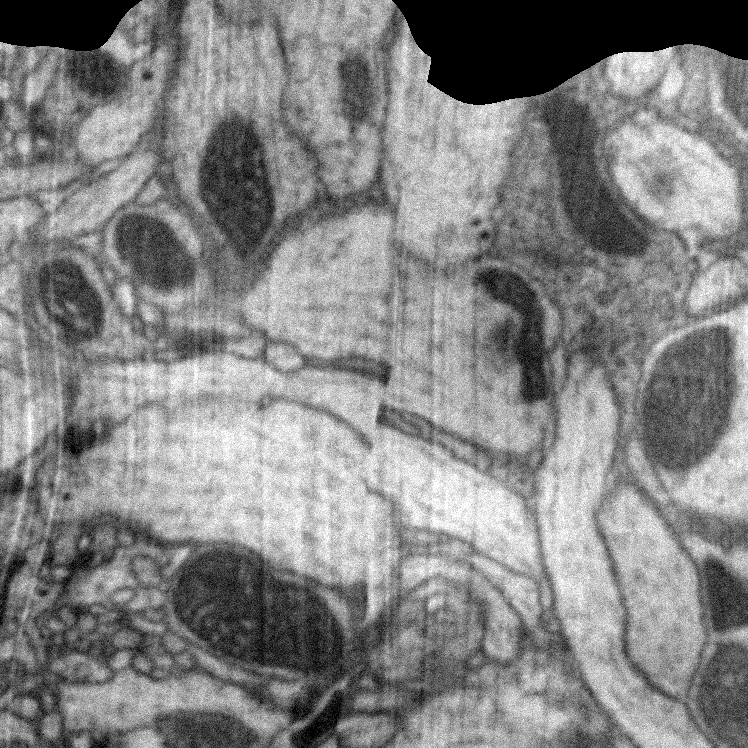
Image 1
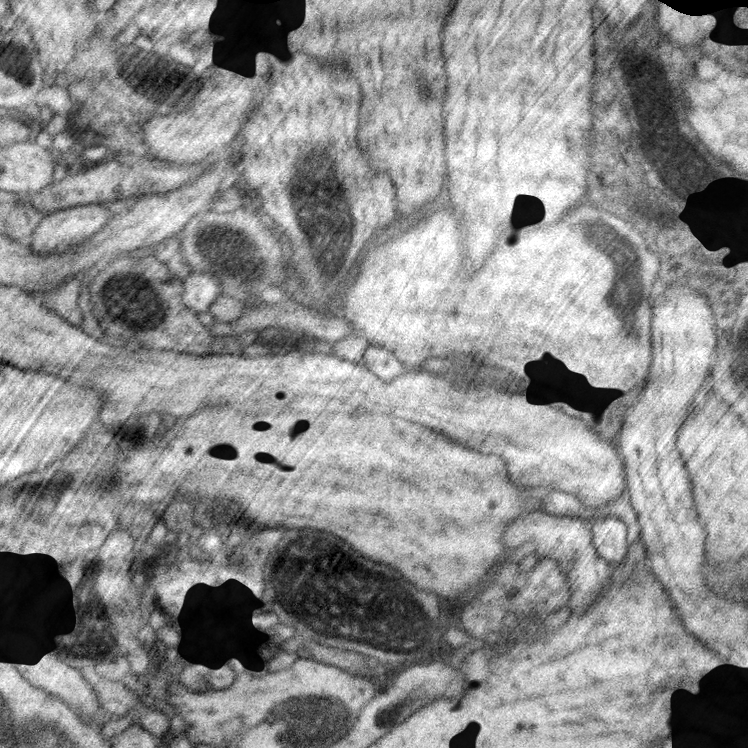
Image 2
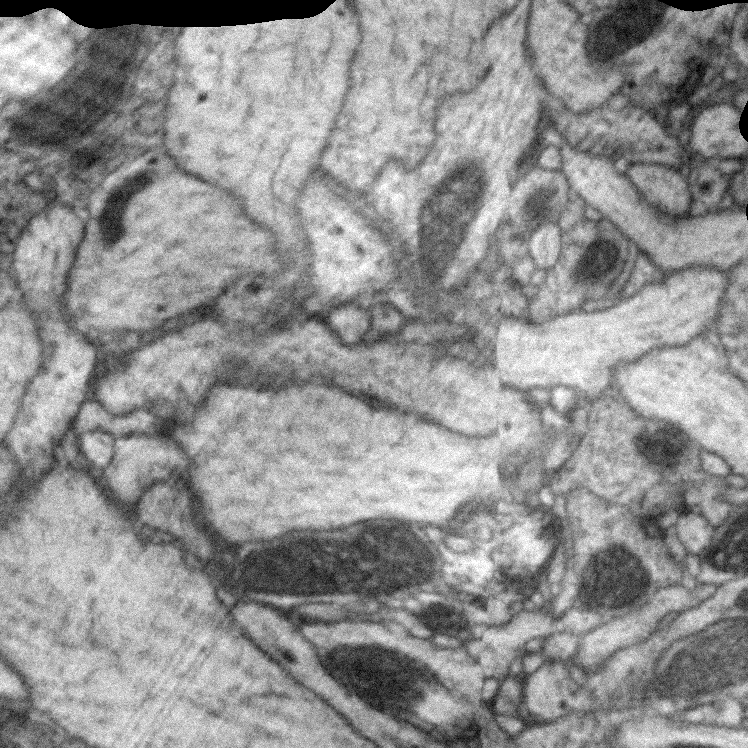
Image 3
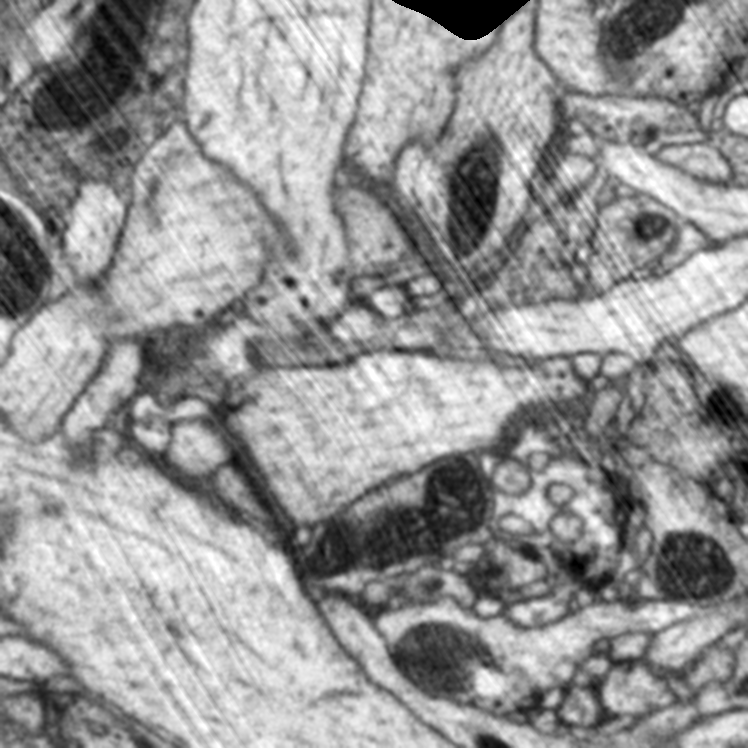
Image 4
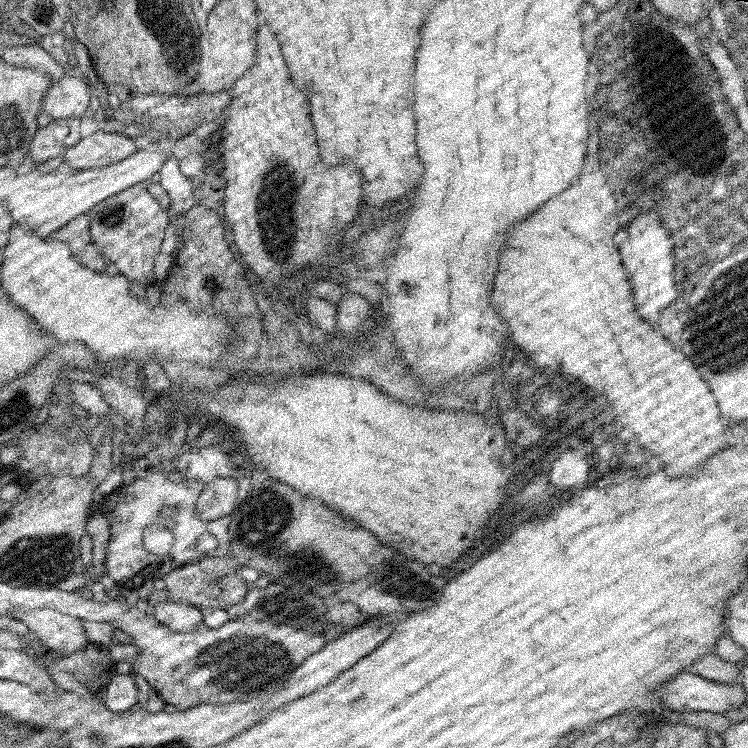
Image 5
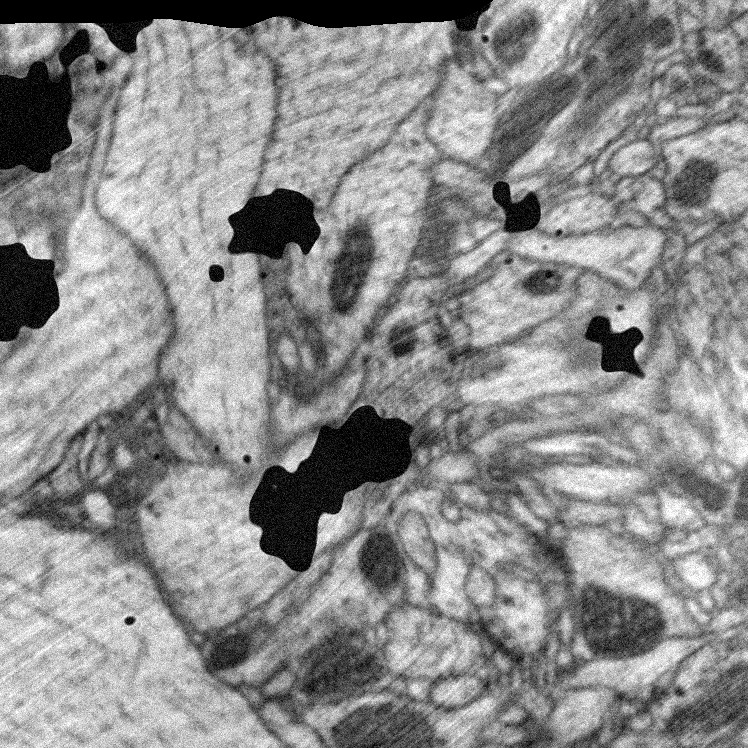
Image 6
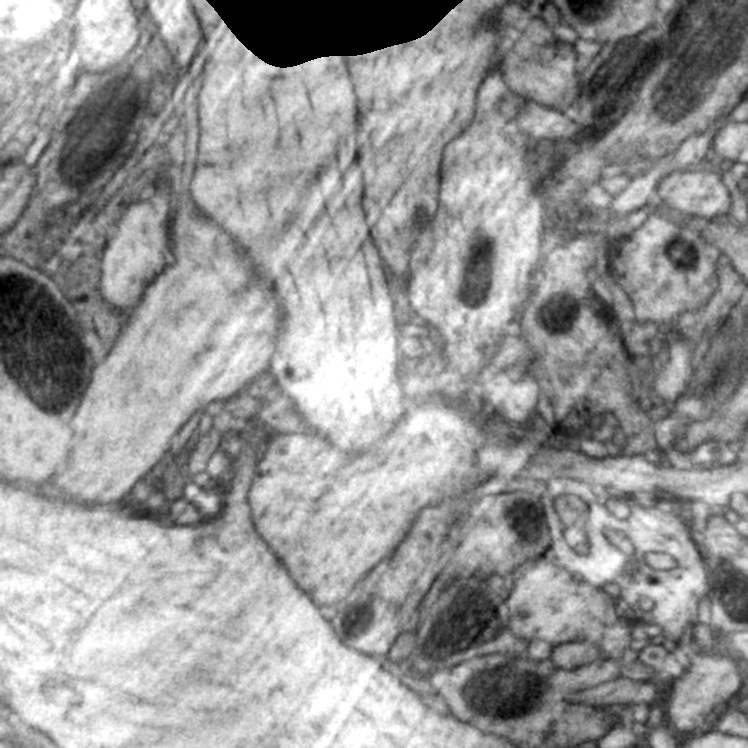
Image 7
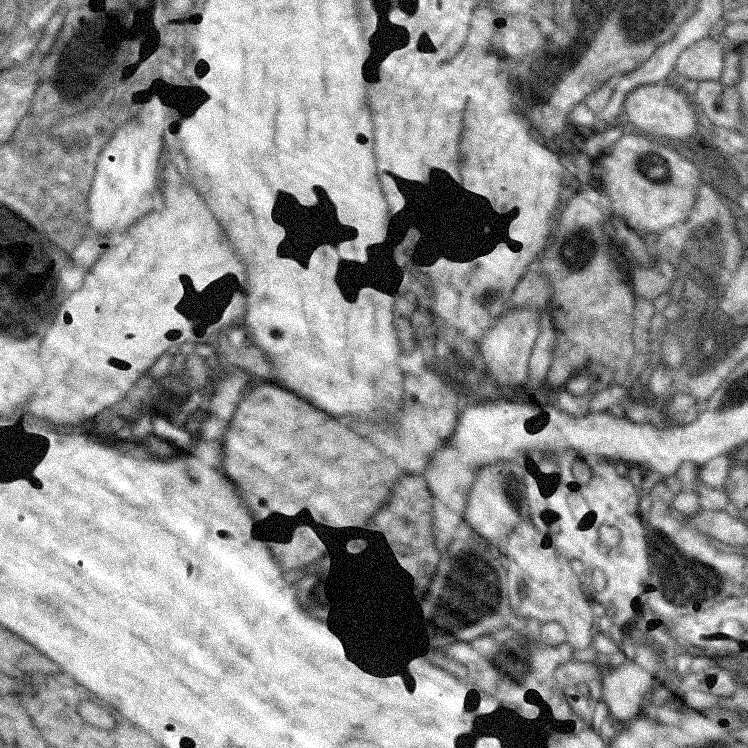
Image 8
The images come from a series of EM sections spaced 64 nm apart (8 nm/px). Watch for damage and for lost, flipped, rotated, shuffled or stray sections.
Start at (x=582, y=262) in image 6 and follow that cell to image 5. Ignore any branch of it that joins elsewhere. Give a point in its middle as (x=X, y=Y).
(x=49, y=201)

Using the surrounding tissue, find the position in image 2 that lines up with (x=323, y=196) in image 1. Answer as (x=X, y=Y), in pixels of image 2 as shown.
(x=398, y=200)

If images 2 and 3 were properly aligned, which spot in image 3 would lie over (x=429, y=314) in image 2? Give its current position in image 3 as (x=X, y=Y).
(x=313, y=257)

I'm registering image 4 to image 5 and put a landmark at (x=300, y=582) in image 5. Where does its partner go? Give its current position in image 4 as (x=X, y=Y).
(x=409, y=556)

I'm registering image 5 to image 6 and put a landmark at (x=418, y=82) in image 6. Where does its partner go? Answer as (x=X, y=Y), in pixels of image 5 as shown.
(x=283, y=11)

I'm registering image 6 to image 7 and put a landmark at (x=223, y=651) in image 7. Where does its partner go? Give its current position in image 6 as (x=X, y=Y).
(x=100, y=658)

